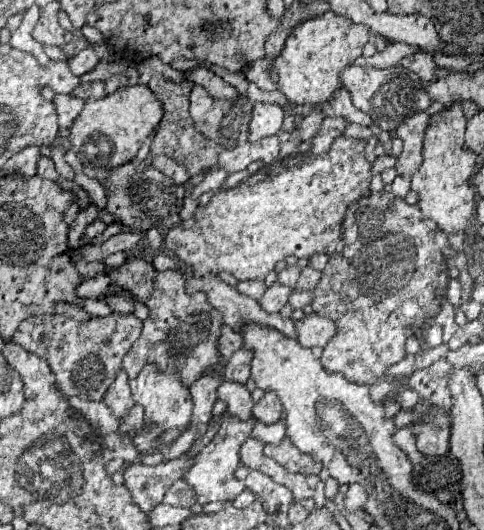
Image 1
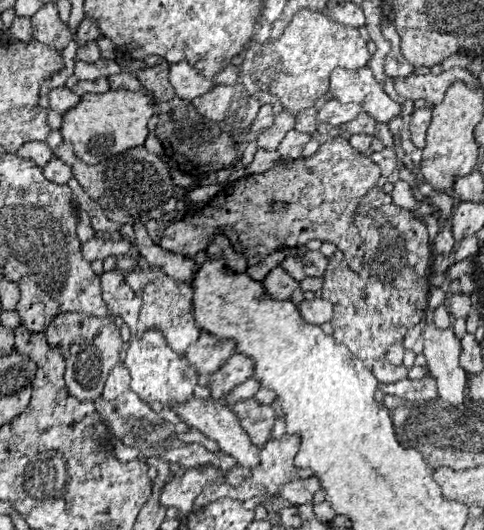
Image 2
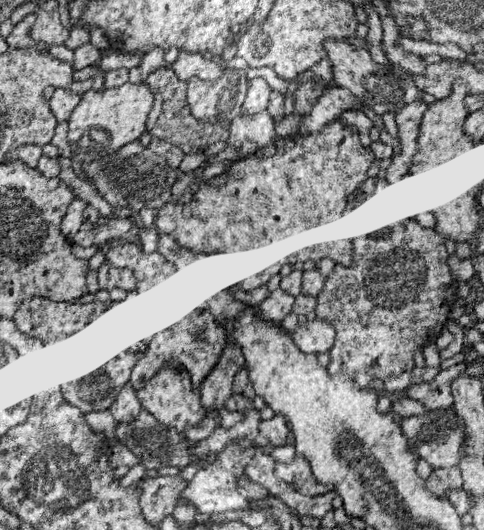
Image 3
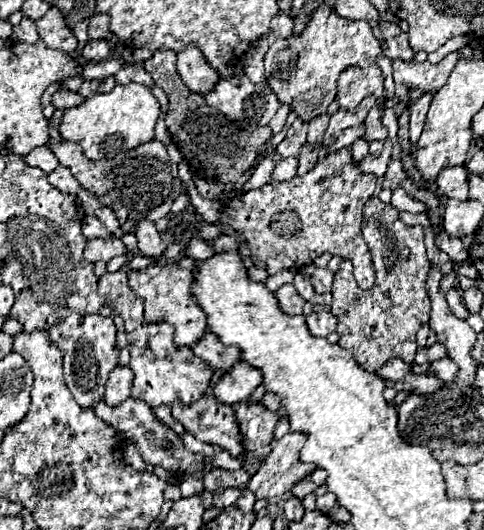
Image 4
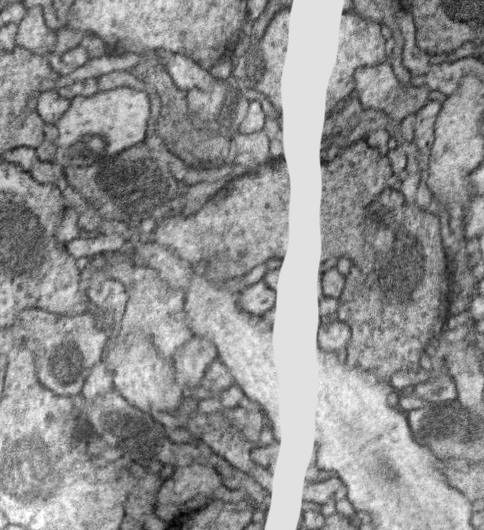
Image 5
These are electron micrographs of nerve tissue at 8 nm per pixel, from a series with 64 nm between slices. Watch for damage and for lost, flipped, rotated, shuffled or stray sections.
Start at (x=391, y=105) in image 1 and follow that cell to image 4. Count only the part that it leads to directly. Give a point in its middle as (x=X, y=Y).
(x=354, y=87)

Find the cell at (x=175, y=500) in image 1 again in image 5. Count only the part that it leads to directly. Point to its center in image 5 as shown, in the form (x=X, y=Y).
(x=168, y=513)

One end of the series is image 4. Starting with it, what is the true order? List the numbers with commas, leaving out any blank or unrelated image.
4, 2, 5, 3, 1

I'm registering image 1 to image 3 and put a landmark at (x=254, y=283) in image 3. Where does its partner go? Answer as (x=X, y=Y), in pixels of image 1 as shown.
(x=250, y=274)

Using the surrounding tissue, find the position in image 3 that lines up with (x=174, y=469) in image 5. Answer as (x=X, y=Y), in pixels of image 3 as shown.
(x=192, y=479)

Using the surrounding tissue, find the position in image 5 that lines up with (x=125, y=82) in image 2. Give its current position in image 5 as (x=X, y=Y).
(x=120, y=79)

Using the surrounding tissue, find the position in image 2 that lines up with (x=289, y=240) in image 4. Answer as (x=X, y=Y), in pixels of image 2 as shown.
(x=281, y=223)

